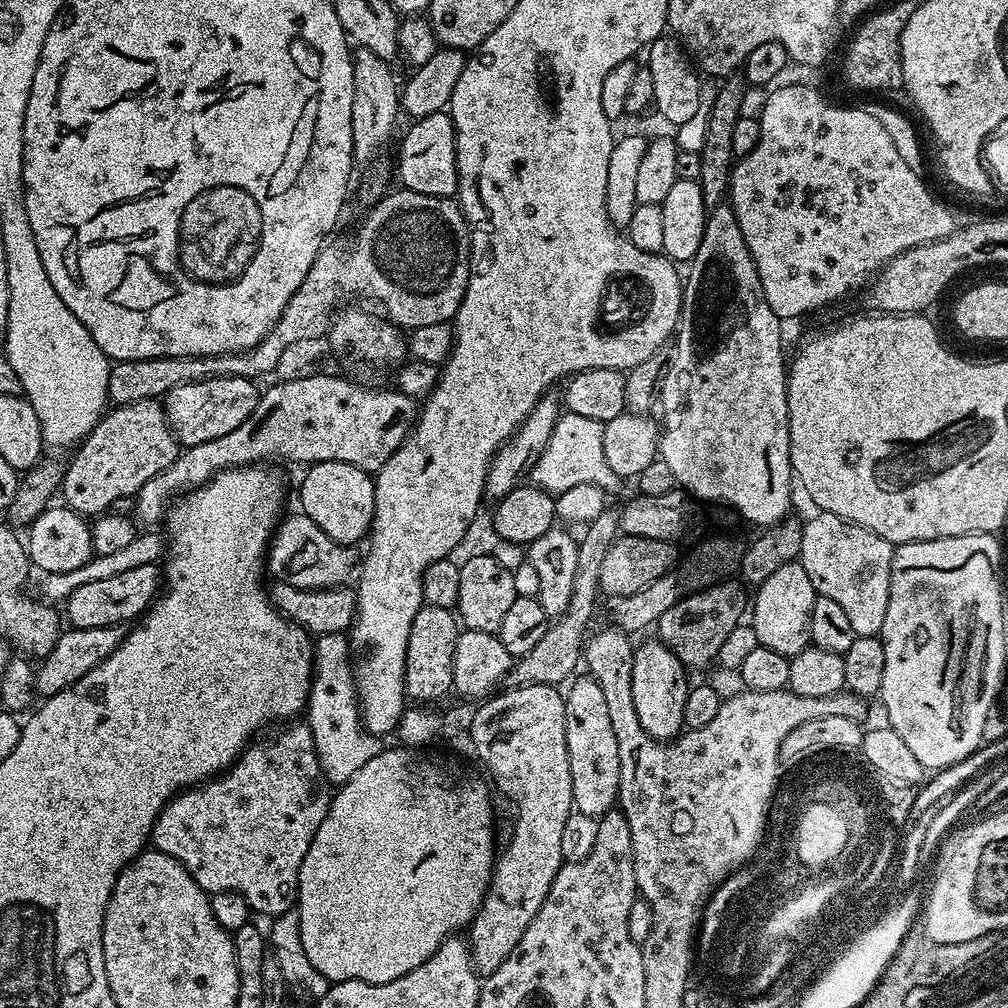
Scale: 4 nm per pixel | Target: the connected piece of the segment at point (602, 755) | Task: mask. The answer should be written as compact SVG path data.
M580 675L567 685L564 692L566 754L570 762L572 802L579 815L581 812L584 816L599 818L613 811L618 804L620 795L618 738L614 738L614 726L610 726L610 713L602 694L602 686L598 686L593 676Z

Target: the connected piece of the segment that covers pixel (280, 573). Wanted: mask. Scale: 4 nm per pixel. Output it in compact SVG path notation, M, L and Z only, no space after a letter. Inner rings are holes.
M285 515L272 533L272 543L266 553L266 568L270 576L272 572L271 579L302 590L339 588L347 585L348 575L351 572L353 575L358 564L358 556L352 553L355 551L347 544L334 542L334 538L323 532L309 516L295 515Z

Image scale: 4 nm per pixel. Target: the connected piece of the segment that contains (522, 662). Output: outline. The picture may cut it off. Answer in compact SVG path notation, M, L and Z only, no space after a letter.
M612 506L605 507L604 512L588 523L583 532L584 537L581 535L578 540L578 574L572 591L572 607L565 615L549 623L546 634L542 634L538 646L534 646L530 654L521 656L515 661L512 671L506 677L509 685L554 684L560 686L577 671L576 667L581 667L586 637L590 632L588 623L596 612L596 596L601 595L602 561L606 558L606 550L610 550L612 543L621 535L619 511L615 507L612 509Z

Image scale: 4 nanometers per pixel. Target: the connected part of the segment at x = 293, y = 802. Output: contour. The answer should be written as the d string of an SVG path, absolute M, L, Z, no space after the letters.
M288 722L283 726L273 727L271 730L265 731L259 740L260 744L253 743L251 746L245 747L232 763L231 768L224 769L219 776L213 776L212 779L205 780L203 784L185 788L184 791L176 793L158 814L152 827L150 844L155 851L170 854L170 858L182 862L182 866L190 874L190 878L194 878L194 882L198 882L198 886L204 892L209 894L213 892L237 892L242 894L242 898L246 898L253 913L260 915L261 912L262 915L268 916L267 918L275 918L284 912L293 911L294 905L297 903L298 878L300 877L302 858L306 858L306 850L310 850L310 842L314 838L318 826L322 826L322 818L326 818L330 803L330 788L324 779L324 771L320 769L307 723Z

